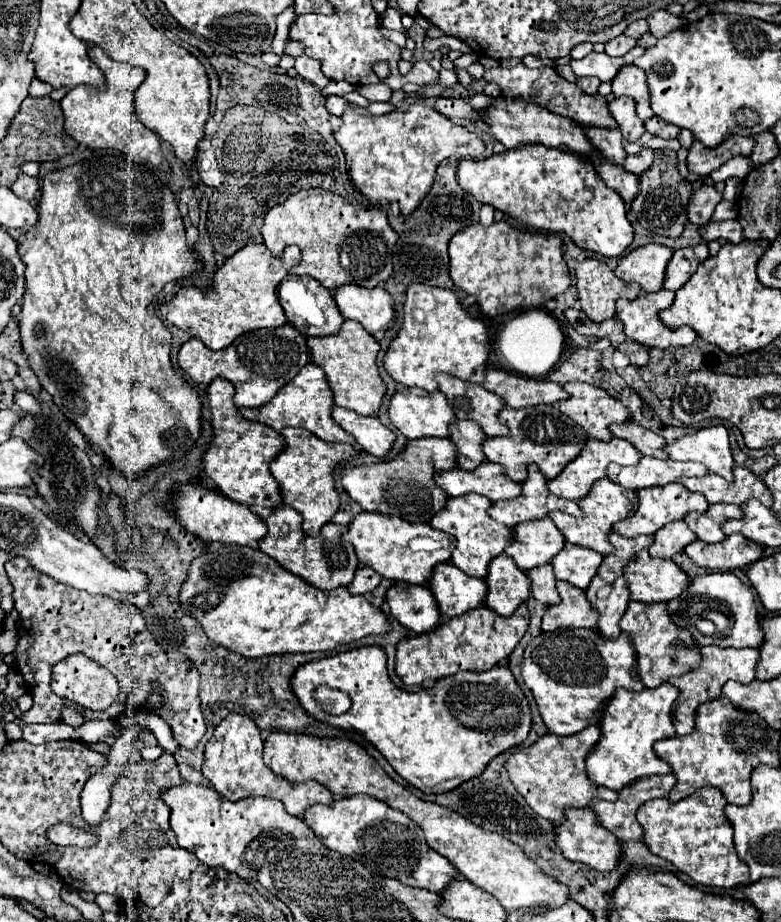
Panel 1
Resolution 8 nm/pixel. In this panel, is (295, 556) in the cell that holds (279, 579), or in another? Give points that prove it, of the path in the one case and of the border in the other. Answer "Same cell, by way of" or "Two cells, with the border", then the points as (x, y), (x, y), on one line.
Two cells, with the border (259, 549), (267, 554), (267, 556), (274, 558), (285, 570), (300, 576), (305, 582), (311, 583), (319, 590), (331, 591), (338, 587), (347, 587)

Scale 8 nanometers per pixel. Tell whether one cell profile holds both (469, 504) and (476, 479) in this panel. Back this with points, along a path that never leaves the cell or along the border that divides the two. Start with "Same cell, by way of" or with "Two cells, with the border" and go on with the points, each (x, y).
Two cells, with the border (450, 497), (464, 496), (465, 494), (476, 492), (477, 494), (486, 496), (489, 500), (492, 500), (494, 503)

